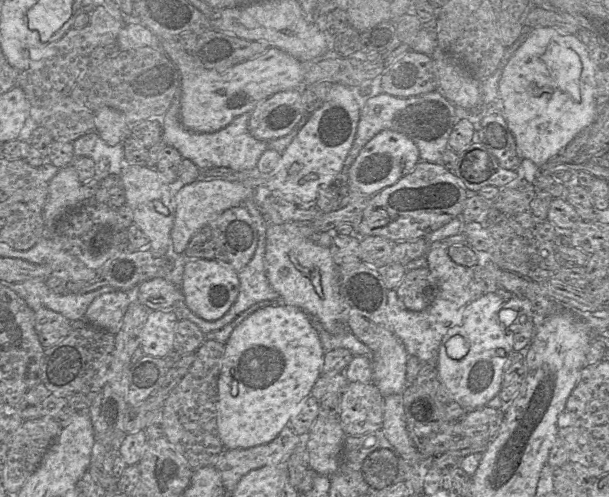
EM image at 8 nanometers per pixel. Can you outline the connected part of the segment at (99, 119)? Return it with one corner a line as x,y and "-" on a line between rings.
102,107
94,112
94,118
95,130
107,145
118,145
128,137
128,124
121,112

